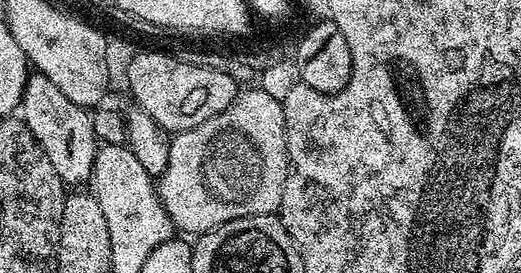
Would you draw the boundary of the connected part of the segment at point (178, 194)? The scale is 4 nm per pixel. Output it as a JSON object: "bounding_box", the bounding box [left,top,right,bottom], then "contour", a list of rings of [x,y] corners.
{"bounding_box":[156,90,289,233],"contour":[[[251,90],[242,91],[233,104],[215,114],[215,118],[207,118],[207,122],[186,132],[176,133],[170,139],[171,154],[167,158],[167,170],[163,170],[156,186],[165,216],[181,231],[178,233],[209,232],[235,218],[273,214],[281,207],[283,186],[289,169],[283,106],[280,100],[271,98],[271,94],[260,90],[247,91]]]}

